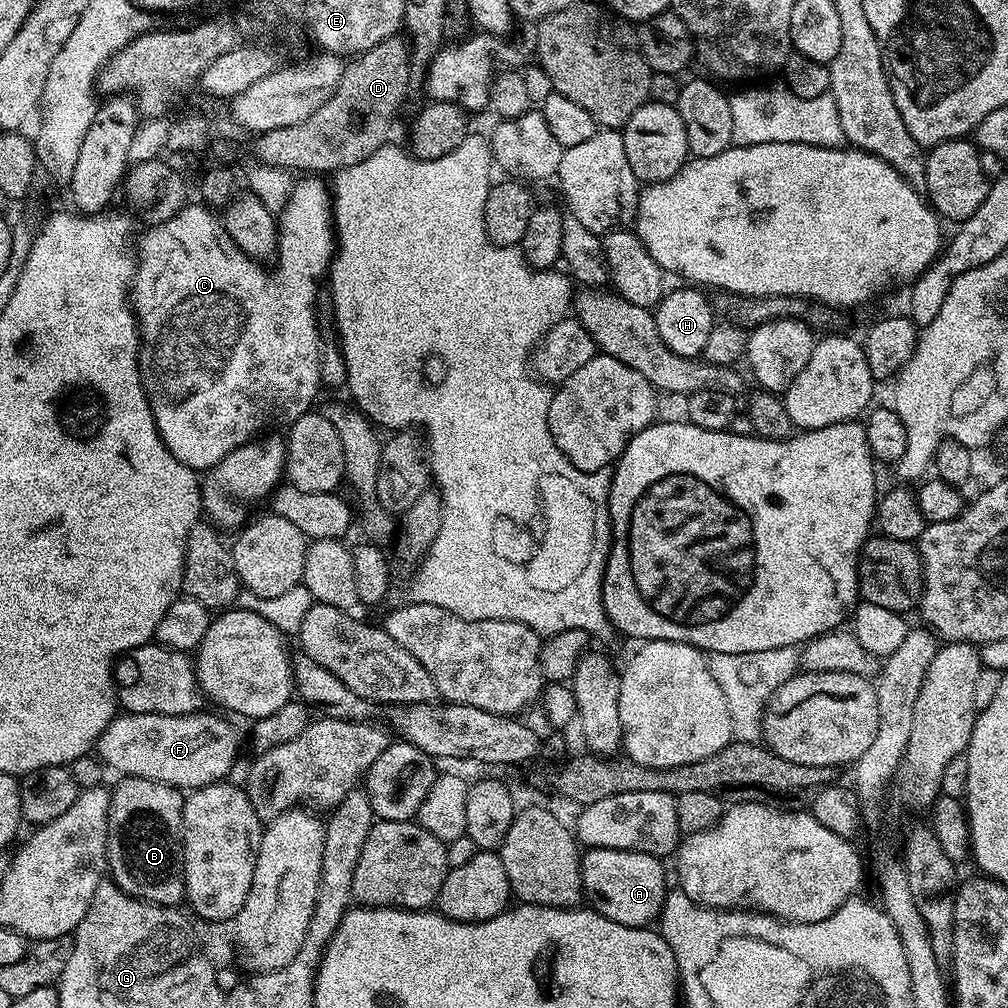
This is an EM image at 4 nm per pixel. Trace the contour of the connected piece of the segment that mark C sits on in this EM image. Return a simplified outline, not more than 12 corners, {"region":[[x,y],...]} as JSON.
{"region":[[319,175],[272,276],[211,207],[138,240],[162,442],[210,470],[320,392]]}

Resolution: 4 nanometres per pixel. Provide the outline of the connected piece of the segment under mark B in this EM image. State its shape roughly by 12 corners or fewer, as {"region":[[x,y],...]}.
{"region":[[125,776],[110,792],[111,883],[185,899],[185,793]]}

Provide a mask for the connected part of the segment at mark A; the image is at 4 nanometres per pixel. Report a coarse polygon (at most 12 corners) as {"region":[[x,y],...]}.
{"region":[[587,849],[587,903],[622,926],[659,921],[665,861]]}

